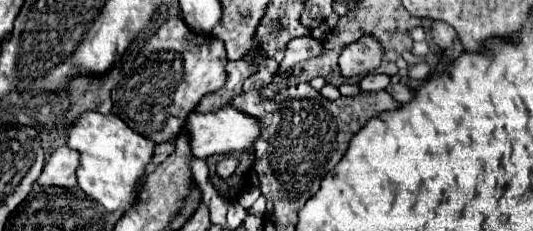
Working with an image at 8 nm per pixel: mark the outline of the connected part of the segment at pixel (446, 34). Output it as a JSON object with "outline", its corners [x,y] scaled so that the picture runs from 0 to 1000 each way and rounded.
{"outline":[[[829,91],[811,100],[807,143],[811,143],[811,177],[814,177],[822,203],[829,203],[829,212],[848,212],[848,203],[852,203],[856,134],[852,134],[841,100],[829,100]]]}

